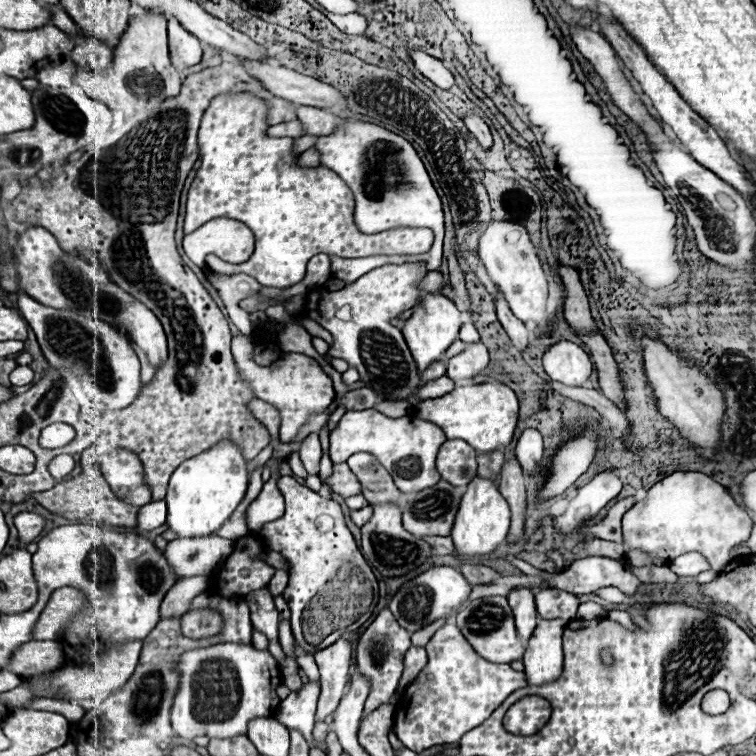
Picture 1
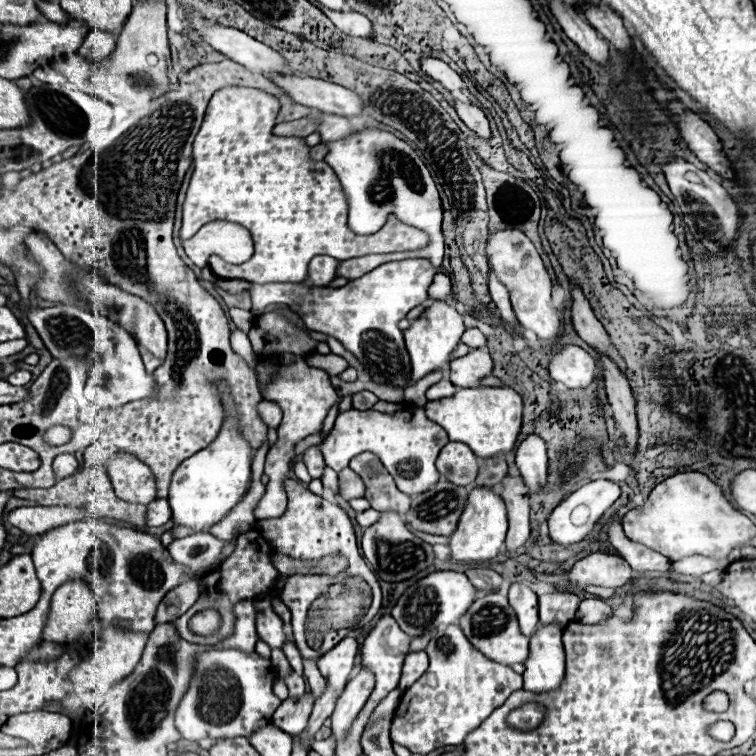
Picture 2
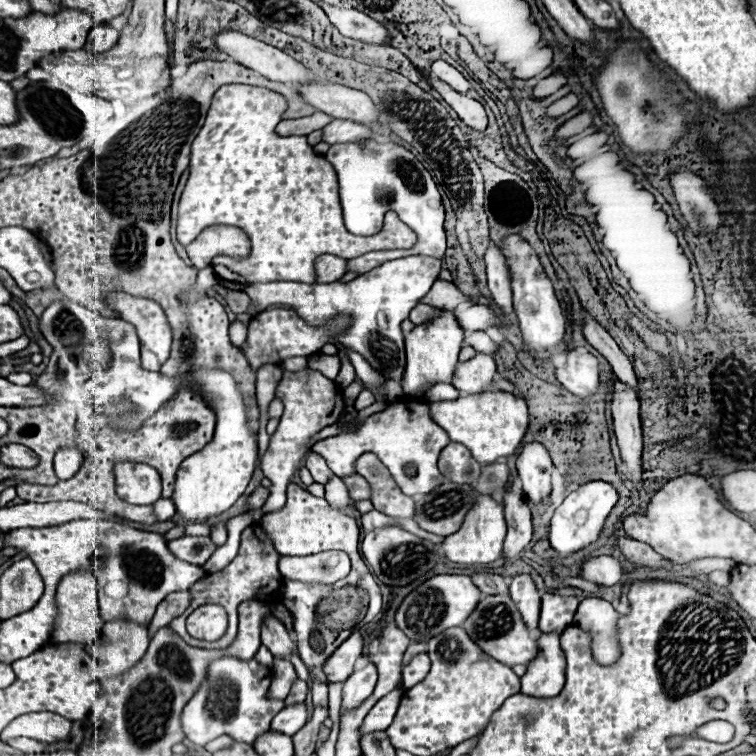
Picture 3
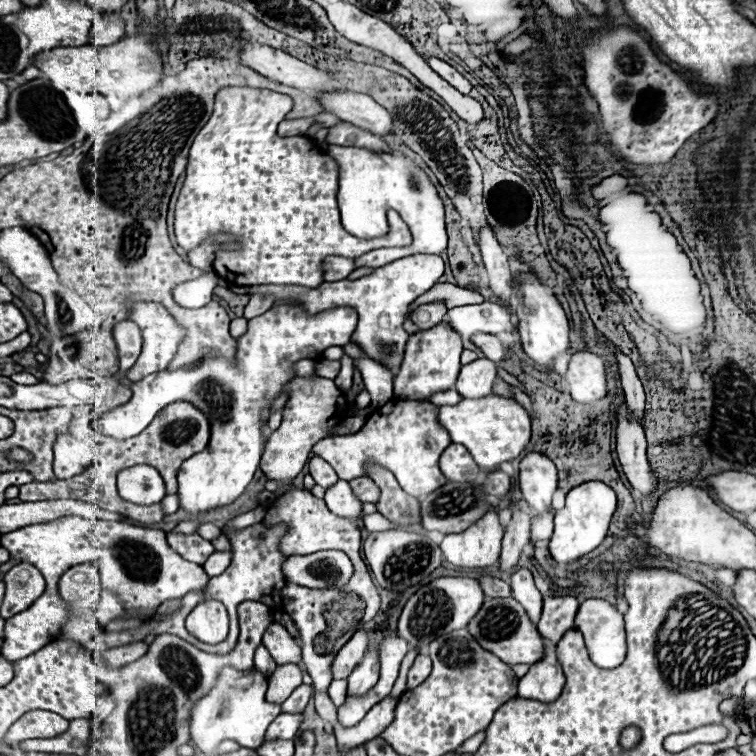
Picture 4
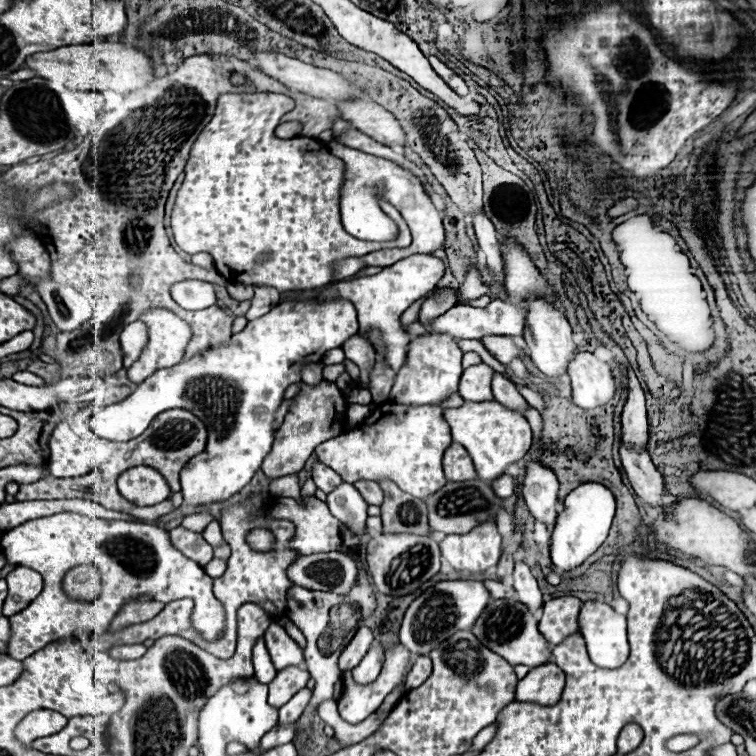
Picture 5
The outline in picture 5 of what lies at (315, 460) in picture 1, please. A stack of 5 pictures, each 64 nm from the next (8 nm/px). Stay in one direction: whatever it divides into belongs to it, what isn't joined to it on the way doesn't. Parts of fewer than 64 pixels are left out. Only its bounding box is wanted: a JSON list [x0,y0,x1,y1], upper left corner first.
[312,462,342,492]

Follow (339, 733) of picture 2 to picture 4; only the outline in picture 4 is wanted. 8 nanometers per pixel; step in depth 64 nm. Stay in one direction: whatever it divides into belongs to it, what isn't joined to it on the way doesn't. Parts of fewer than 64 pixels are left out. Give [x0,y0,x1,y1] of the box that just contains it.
[348,648,380,694]

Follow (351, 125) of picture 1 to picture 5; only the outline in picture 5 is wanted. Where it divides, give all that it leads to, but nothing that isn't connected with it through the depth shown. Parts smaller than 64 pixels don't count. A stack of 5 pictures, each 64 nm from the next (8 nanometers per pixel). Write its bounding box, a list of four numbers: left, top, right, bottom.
[328,140,444,266]

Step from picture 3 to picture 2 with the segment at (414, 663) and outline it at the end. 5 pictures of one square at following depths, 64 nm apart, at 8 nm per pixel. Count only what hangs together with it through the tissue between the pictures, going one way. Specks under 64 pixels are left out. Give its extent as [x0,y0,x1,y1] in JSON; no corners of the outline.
[398,650,428,690]

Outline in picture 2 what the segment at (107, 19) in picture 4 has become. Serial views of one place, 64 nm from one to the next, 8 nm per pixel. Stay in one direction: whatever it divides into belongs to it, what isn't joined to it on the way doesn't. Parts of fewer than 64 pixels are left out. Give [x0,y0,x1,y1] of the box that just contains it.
[78,30,116,62]

